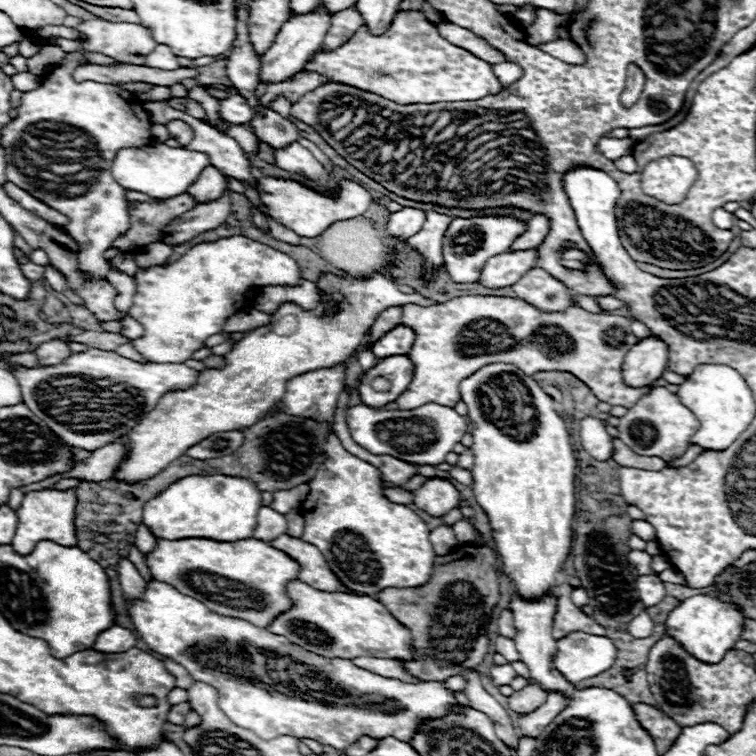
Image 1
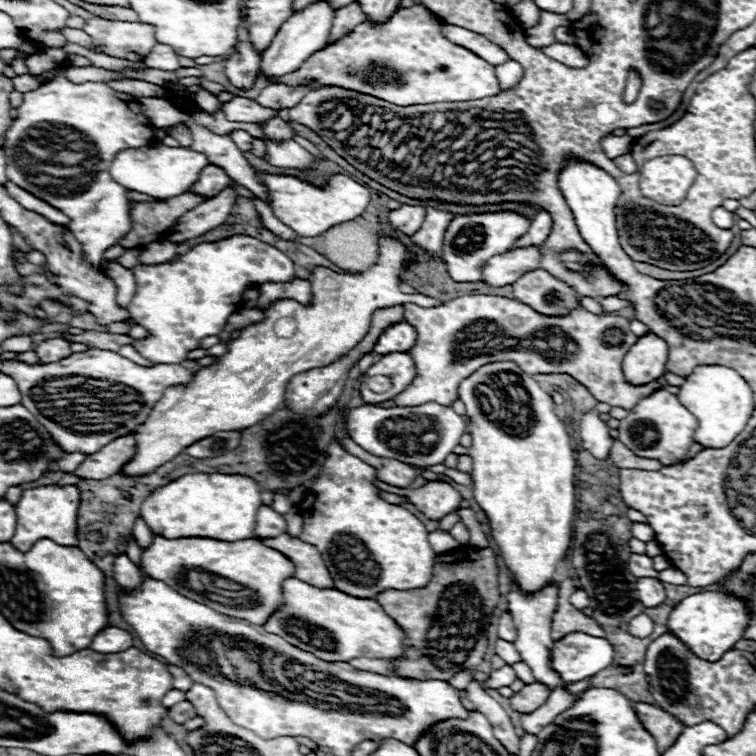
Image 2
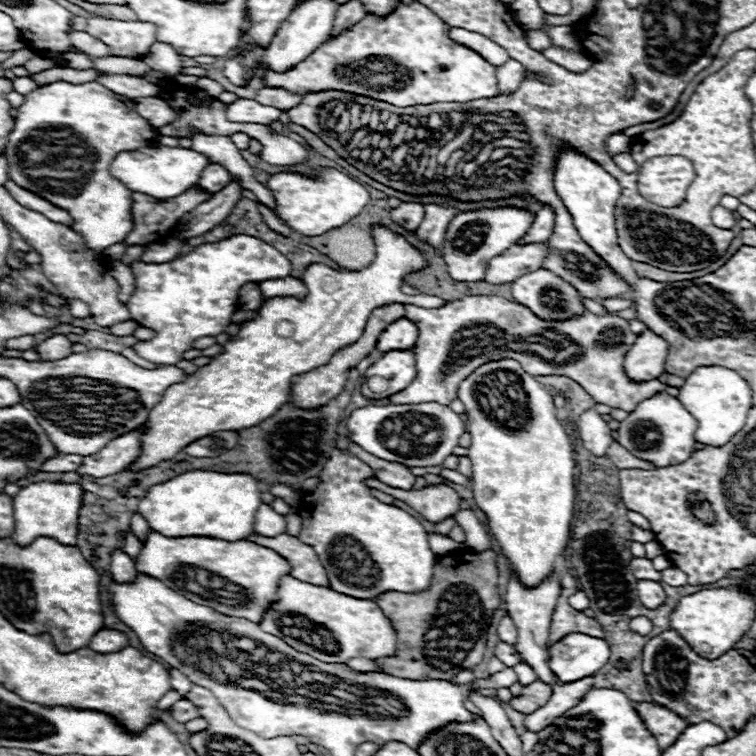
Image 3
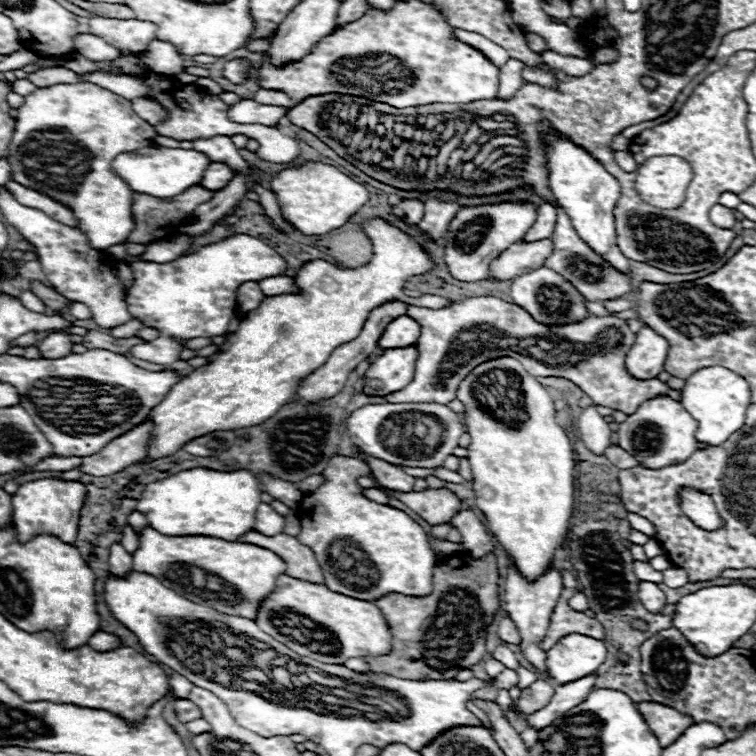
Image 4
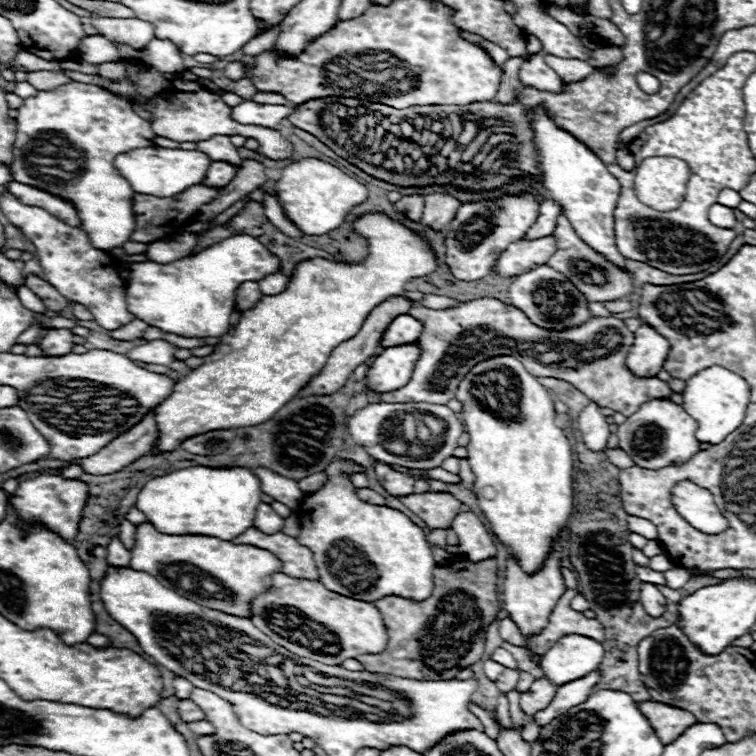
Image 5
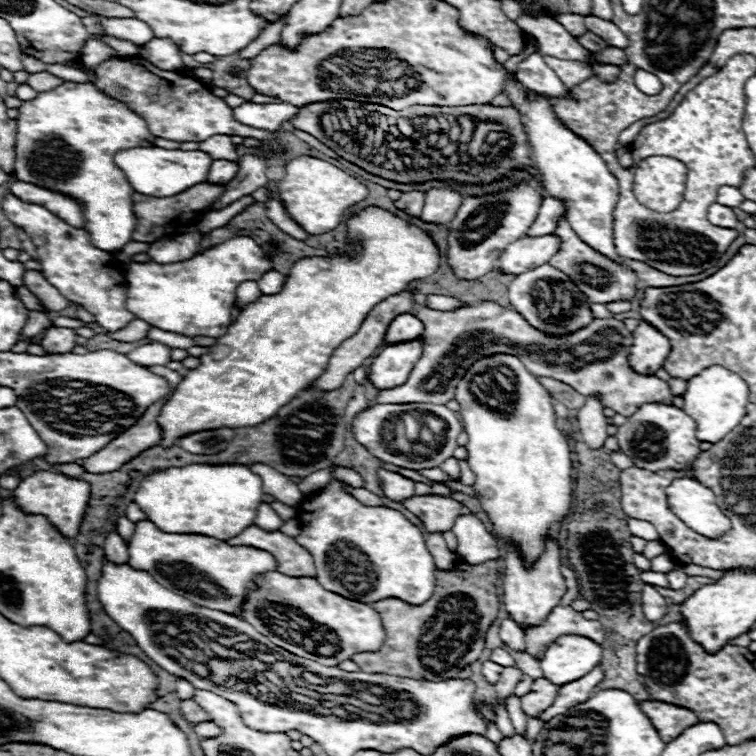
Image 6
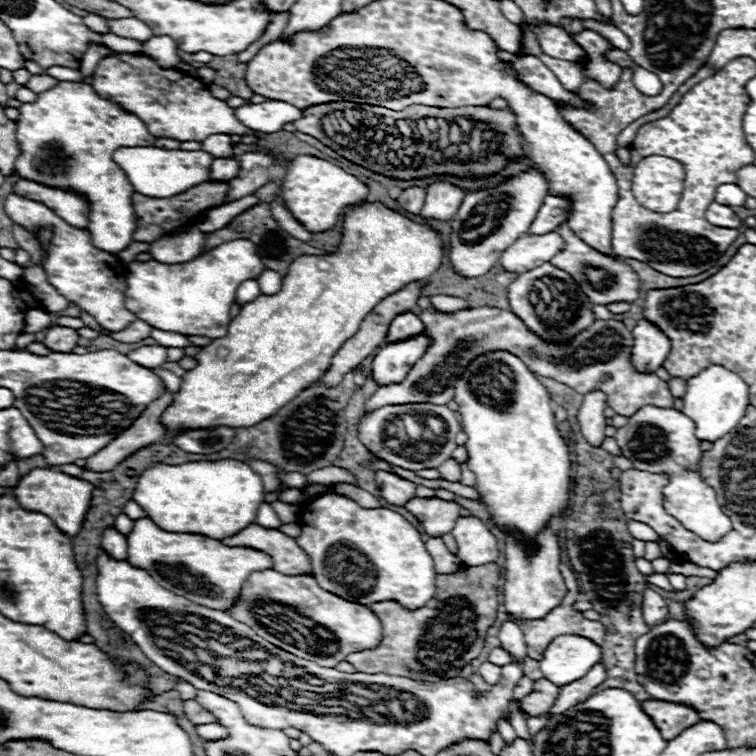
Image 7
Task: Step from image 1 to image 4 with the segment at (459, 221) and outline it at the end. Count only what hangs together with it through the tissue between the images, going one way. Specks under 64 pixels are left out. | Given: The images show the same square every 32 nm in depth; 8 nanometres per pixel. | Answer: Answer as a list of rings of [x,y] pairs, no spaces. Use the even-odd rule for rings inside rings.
[[[500,202],[500,204],[480,204],[464,206],[458,210],[456,218],[446,230],[444,260],[450,274],[462,282],[476,282],[488,276],[490,262],[504,252],[510,244],[524,238],[524,232],[536,222],[536,206],[532,202]]]

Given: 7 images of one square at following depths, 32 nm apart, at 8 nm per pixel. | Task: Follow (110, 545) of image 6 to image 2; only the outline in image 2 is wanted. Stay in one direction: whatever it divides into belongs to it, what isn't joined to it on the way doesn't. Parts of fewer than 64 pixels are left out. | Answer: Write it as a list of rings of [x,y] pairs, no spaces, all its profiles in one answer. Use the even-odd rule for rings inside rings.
[[[118,554],[114,560],[114,578],[120,586],[132,588],[140,584],[140,570],[126,554]]]

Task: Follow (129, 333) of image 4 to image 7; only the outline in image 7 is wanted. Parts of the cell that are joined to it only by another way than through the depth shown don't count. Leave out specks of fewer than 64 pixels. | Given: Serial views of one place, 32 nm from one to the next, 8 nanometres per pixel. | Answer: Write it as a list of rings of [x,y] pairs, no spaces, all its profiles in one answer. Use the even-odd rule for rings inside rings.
[[[136,320],[132,326],[128,326],[126,330],[122,330],[122,332],[116,332],[116,334],[110,334],[112,338],[116,338],[116,340],[120,340],[120,342],[140,342],[140,340],[144,340],[144,338],[148,338],[150,336],[150,332],[152,332],[152,328],[146,324],[146,322],[142,322],[142,320]]]

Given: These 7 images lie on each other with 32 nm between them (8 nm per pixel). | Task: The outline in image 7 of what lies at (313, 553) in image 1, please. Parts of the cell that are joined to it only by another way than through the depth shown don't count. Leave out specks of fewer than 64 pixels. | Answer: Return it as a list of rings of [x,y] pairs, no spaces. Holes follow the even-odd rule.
[[[250,524],[238,534],[220,540],[228,546],[244,546],[244,548],[256,548],[260,552],[268,552],[274,562],[276,572],[284,574],[312,574],[310,560],[302,552],[302,548],[296,544],[294,538],[282,534],[280,530],[262,528],[258,524]]]

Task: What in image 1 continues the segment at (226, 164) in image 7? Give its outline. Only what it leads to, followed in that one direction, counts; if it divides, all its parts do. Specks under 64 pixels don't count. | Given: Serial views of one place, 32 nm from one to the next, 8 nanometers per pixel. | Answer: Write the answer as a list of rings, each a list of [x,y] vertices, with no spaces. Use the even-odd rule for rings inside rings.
[[[208,166],[200,174],[200,180],[196,180],[196,184],[192,184],[192,188],[188,188],[188,194],[198,198],[200,202],[208,202],[208,200],[214,200],[216,196],[220,196],[228,188],[226,184],[228,184],[228,176],[222,174],[218,168]]]

